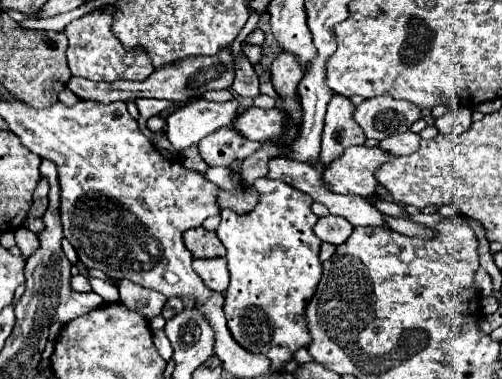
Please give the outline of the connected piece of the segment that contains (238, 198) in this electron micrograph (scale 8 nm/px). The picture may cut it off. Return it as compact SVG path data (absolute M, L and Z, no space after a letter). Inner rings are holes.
M221 189L221 197L219 197L219 205L221 207L231 207L237 213L247 213L249 209L253 209L257 201L257 193L227 193Z

